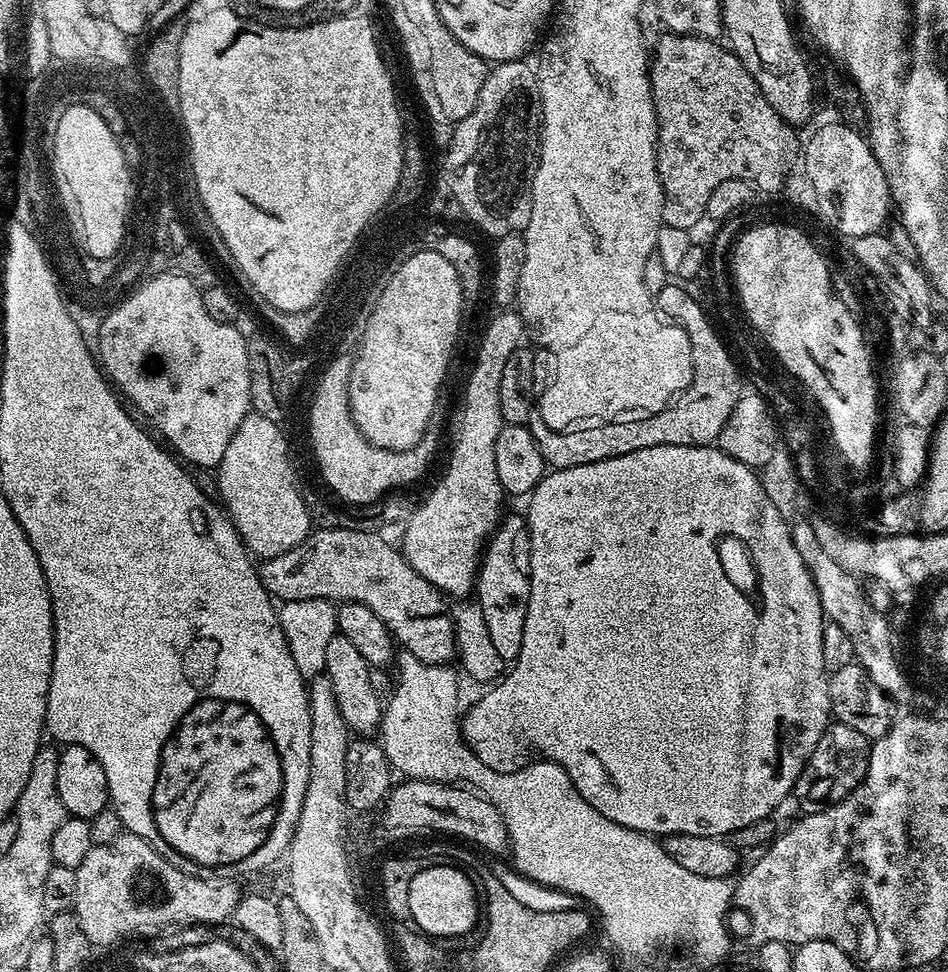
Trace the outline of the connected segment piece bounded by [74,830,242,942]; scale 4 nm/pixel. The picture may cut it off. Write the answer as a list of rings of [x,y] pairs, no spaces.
[[[127,830],[106,846],[93,846],[82,861],[82,866],[75,869],[78,874],[78,902],[74,911],[83,921],[92,941],[111,941],[118,934],[132,932],[132,929],[165,930],[175,924],[216,924],[219,920],[227,921],[242,897],[241,890],[235,888],[233,881],[223,878],[207,880],[203,875],[192,876],[191,871],[178,870],[166,857],[158,854],[150,842]]]

